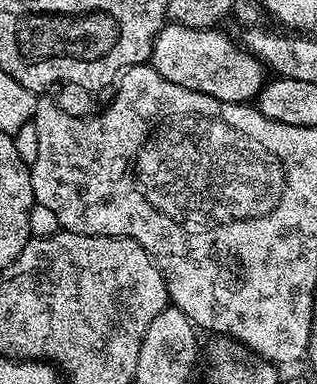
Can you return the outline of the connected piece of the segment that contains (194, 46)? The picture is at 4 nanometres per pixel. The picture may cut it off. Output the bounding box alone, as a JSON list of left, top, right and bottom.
[150,23,265,103]

